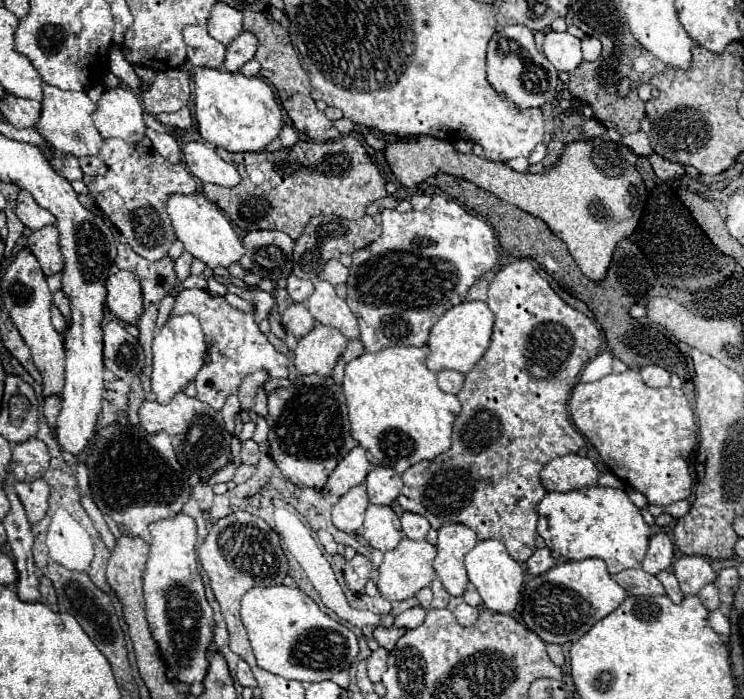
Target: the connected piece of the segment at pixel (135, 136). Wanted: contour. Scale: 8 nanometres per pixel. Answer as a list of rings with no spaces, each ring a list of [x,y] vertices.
[[[127,87],[105,91],[99,103],[95,103],[93,121],[103,139],[121,137],[127,143],[139,143],[147,129],[143,121],[143,105]]]

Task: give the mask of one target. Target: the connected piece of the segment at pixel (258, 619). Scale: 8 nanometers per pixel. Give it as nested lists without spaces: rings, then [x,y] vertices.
[[[255,587],[241,601],[241,619],[249,633],[257,665],[283,679],[315,683],[331,679],[337,671],[351,667],[357,653],[355,633],[341,621],[329,617],[297,587]]]

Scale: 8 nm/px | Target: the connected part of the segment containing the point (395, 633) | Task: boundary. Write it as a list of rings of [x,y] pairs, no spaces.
[[[377,627],[375,629],[375,641],[381,645],[381,647],[385,647],[387,651],[391,651],[393,647],[395,647],[395,643],[397,643],[397,639],[401,637],[405,633],[405,629],[395,629],[395,627]]]

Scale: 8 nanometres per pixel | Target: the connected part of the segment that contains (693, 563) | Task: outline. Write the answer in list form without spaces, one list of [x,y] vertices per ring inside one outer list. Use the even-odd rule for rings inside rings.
[[[683,555],[673,563],[673,573],[679,579],[681,591],[685,595],[697,595],[697,591],[715,581],[717,573],[711,569],[705,557],[697,555]]]

